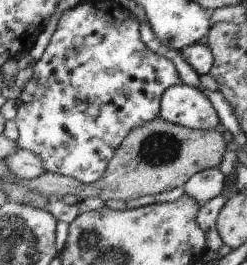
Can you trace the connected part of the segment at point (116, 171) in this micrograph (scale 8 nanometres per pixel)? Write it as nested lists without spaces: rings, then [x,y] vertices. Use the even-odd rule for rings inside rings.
[[[159,117],[133,129],[121,147],[117,149],[109,167],[101,179],[83,184],[71,176],[55,172],[43,172],[34,180],[19,179],[18,183],[32,192],[44,196],[76,196],[84,201],[87,197],[107,200],[134,200],[141,196],[155,195],[185,185],[187,180],[207,168],[217,168],[225,155],[229,136],[221,128],[194,130],[169,123]]]

